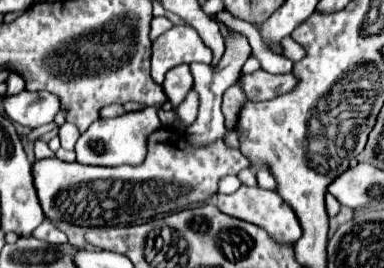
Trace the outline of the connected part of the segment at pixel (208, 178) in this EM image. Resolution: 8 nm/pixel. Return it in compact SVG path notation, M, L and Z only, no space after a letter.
M169 127L155 131L149 137L149 153L145 161L137 167L121 165L121 167L89 167L81 163L65 163L57 157L37 159L33 163L33 183L37 189L37 197L45 217L53 223L67 221L79 227L97 227L97 225L129 225L129 223L145 223L153 219L153 215L173 213L185 209L191 203L201 203L209 199L217 191L217 181L225 175L237 175L241 169L249 167L249 159L241 155L241 151L225 147L223 141L215 141L209 147L191 145L183 133L175 133Z

